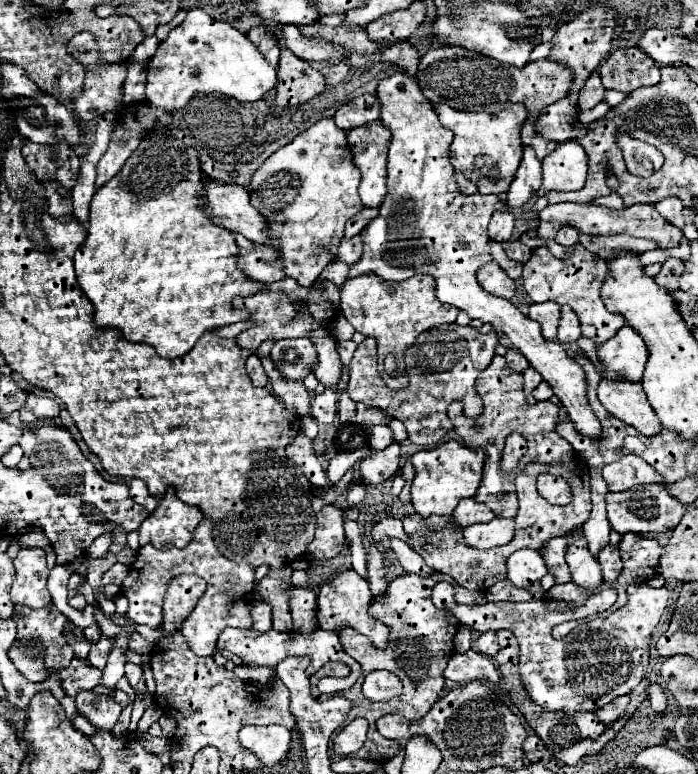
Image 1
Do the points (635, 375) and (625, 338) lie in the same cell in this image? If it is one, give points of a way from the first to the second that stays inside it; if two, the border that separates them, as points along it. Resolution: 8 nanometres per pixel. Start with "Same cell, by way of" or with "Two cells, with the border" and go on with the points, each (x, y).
Same cell, by way of (627, 357)

